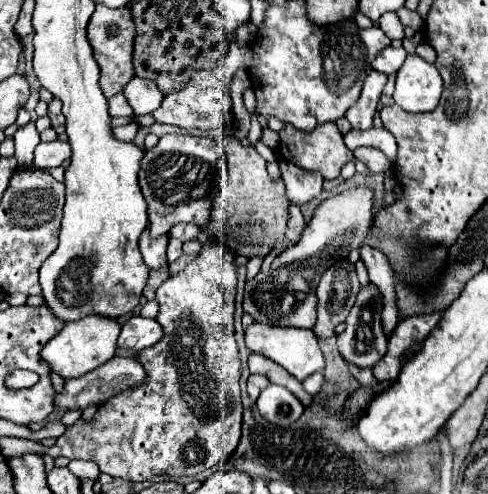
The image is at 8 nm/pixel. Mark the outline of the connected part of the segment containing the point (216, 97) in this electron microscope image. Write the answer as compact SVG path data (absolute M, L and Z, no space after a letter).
M196 70L190 76L190 82L174 94L164 96L162 106L154 112L156 122L162 124L174 124L180 128L198 128L198 130L216 130L220 128L224 122L228 122L228 126L234 124L234 112L232 112L232 100L230 100L230 88L220 82L212 70Z

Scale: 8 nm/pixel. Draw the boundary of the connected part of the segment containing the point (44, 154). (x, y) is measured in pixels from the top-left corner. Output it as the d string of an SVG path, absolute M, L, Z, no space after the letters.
M40 142L36 146L36 152L34 152L34 164L38 168L54 168L54 166L62 166L68 158L72 156L72 150L70 150L70 144L68 142Z

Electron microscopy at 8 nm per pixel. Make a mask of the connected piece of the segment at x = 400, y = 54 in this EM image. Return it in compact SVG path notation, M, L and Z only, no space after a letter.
M384 48L382 52L378 52L378 56L372 62L372 68L384 74L394 74L400 70L402 62L406 60L406 52L404 48Z

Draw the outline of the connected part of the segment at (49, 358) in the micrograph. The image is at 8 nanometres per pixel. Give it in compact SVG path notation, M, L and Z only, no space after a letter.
M90 314L82 320L66 324L58 332L58 336L48 340L48 344L44 344L44 348L42 348L42 360L48 364L48 368L54 374L58 374L62 378L84 376L86 372L96 370L98 366L102 366L104 362L108 362L116 354L118 334L120 334L120 326L116 320Z

